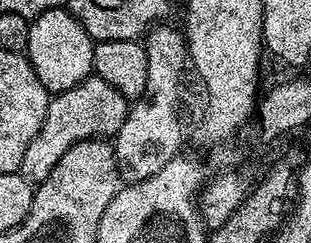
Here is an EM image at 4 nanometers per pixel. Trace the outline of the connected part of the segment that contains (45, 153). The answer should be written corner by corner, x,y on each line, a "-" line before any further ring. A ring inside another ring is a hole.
90,74
86,80
79,82
79,86
71,86
71,90
56,93
49,101
39,134
31,138
31,146
27,146
23,153
21,175
36,186
47,178
47,174
51,174
51,170
55,170
55,162
59,162
59,158
63,158
71,146
84,140
116,137
119,126
123,126
127,118
129,105
130,101
119,94
111,82
105,82
96,74

